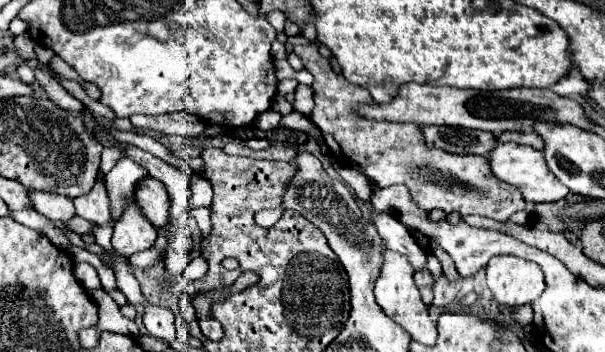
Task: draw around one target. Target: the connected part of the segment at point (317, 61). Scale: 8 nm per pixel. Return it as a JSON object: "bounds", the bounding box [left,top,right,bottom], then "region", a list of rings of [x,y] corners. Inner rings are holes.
{"bounds":[297,44,525,222],"region":[[[315,44],[299,46],[297,56],[315,78],[311,86],[315,92],[315,108],[311,112],[311,120],[315,122],[315,126],[321,128],[323,138],[339,164],[353,162],[369,180],[373,180],[381,188],[393,184],[407,186],[413,202],[427,212],[439,208],[447,214],[451,214],[453,210],[461,216],[477,214],[505,222],[511,218],[511,214],[525,210],[525,200],[521,192],[517,192],[515,186],[497,180],[491,174],[489,160],[485,156],[463,156],[441,152],[437,148],[425,148],[417,124],[375,122],[355,116],[353,106],[373,104],[369,92],[357,84],[349,84],[343,76],[337,76],[331,70],[329,60],[319,54]]]}

